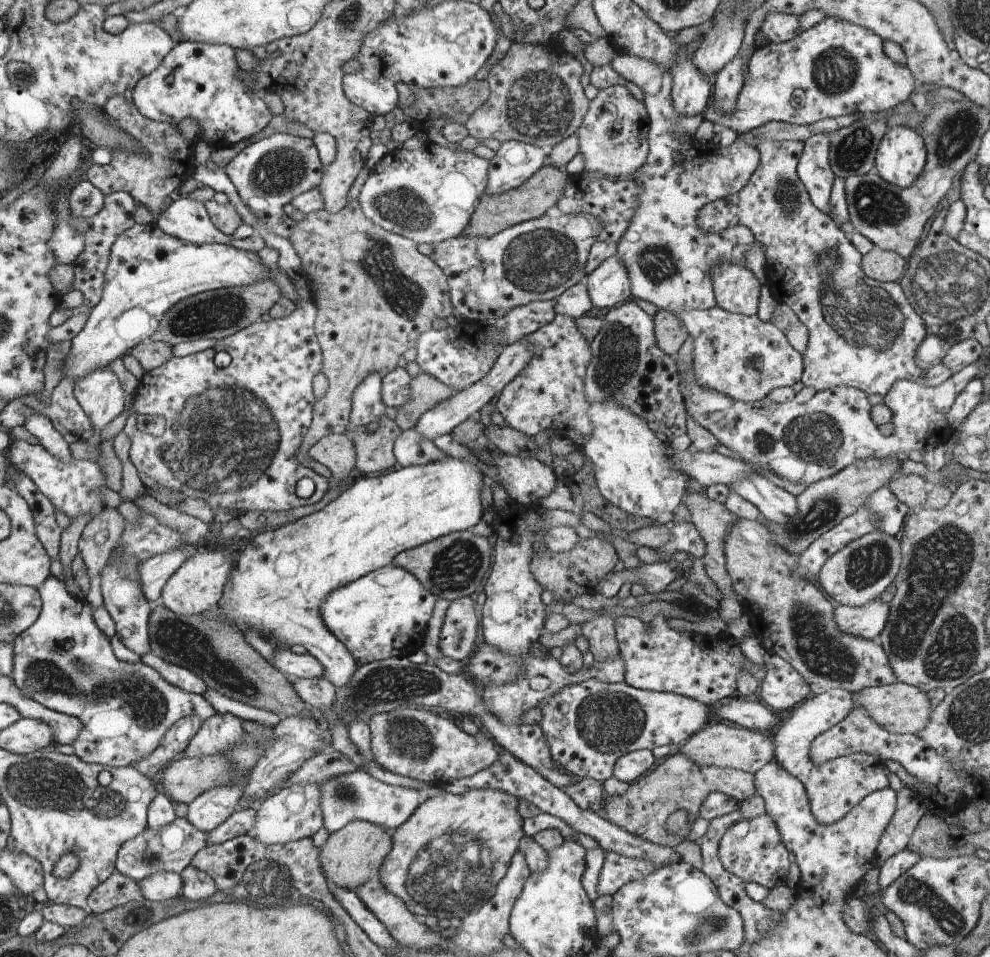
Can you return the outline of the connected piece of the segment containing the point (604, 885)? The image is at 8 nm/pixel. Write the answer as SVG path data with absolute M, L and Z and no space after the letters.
M606 851L598 876L597 894L599 897L605 895L612 897L626 884L650 877L650 874L653 874L658 868L660 867L647 859L634 859L617 854L615 851Z

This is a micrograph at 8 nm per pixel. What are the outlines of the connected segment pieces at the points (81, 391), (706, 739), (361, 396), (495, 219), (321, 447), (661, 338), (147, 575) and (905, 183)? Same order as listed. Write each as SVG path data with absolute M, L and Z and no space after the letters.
M109 367L94 370L93 373L86 374L85 377L76 380L73 394L84 413L91 419L93 426L97 428L97 435L89 441L90 443L101 442L99 434L103 432L103 428L114 418L117 418L129 402L129 397L122 389L120 380Z
M718 722L714 726L712 724L706 726L706 730L700 730L694 734L689 741L684 742L679 752L688 755L698 765L715 765L722 769L730 767L755 774L769 765L775 758L774 746L770 737L771 735L766 732Z
M370 374L353 392L348 430L365 428L386 414L386 406L381 398L382 376Z
M545 163L534 177L526 181L518 189L511 189L500 195L488 195L484 193L477 210L474 212L471 222L462 234L474 237L491 238L502 233L512 226L541 218L547 210L554 210L558 205L565 186L568 184L569 175L554 166Z
M335 433L322 438L309 449L309 457L330 469L336 481L351 479L350 472L356 463L355 444L344 433Z
M663 309L658 310L653 319L656 321L657 346L666 355L677 356L689 337L684 324L672 311Z
M187 546L179 547L170 550L168 553L155 555L140 564L137 571L138 579L141 580L141 588L144 591L145 598L152 605L160 602L166 582L199 551L196 547L188 546L189 552L186 549Z
M909 127L888 130L875 152L875 173L900 189L913 186L925 170L927 149L923 138Z

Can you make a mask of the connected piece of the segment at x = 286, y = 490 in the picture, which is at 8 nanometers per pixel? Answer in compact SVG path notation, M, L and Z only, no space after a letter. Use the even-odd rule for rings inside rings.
M198 163L191 176L216 193L226 194L244 224L253 227L267 247L280 252L277 266L288 275L302 300L290 317L272 319L270 322L257 321L226 340L218 340L216 347L184 357L173 357L159 368L146 372L135 393L134 413L128 416L123 429L132 443L129 460L145 487L152 491L166 488L177 495L178 501L186 497L202 499L210 505L214 515L224 514L220 511L232 515L234 511L239 515L249 511L263 514L264 510L284 512L317 503L325 496L329 482L322 474L304 467L296 458L310 426L313 426L314 406L317 406L319 400L314 394L314 382L318 374L323 374L323 351L316 334L318 306L311 294L313 283L302 270L301 259L288 238L280 237L270 230L268 219L262 219L241 200L224 169L208 170L205 165ZM223 349L232 357L228 368L218 368L214 364L216 354ZM138 415L164 418L165 434L156 437L140 431L137 428ZM304 477L312 479L316 485L316 491L308 499L298 498L295 492L298 480Z

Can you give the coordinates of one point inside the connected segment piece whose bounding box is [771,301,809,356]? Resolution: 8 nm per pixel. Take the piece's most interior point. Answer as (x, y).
(784, 318)

